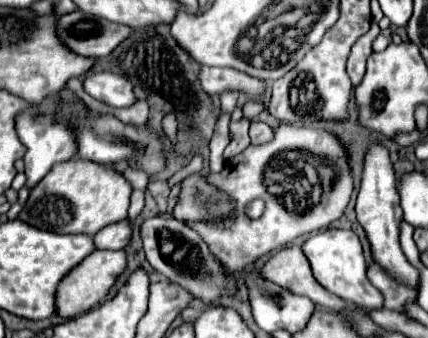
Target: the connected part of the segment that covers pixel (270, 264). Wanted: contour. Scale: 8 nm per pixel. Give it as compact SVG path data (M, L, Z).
M288 246L278 250L270 256L270 260L262 266L262 276L266 280L276 282L282 288L288 288L294 294L308 296L314 304L326 306L334 312L338 310L354 310L354 306L346 304L338 296L330 294L326 288L322 288L316 278L312 276L310 262L306 254L302 252L302 246Z

